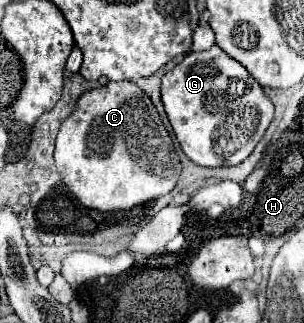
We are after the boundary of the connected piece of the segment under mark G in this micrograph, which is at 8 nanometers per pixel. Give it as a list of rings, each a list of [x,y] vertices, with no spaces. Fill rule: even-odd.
[[[213,46],[205,52],[189,52],[183,58],[183,62],[179,62],[173,70],[169,70],[163,76],[161,100],[165,104],[167,118],[181,144],[181,150],[195,164],[199,164],[199,166],[235,166],[235,164],[241,164],[253,152],[253,148],[237,148],[237,106],[235,106],[235,102],[241,102],[243,94],[235,92],[235,88],[237,88],[237,82],[243,82],[243,74],[245,74],[245,66],[241,66],[237,60],[227,56],[219,46]],[[215,118],[223,118],[223,120],[219,124],[215,124]]]

